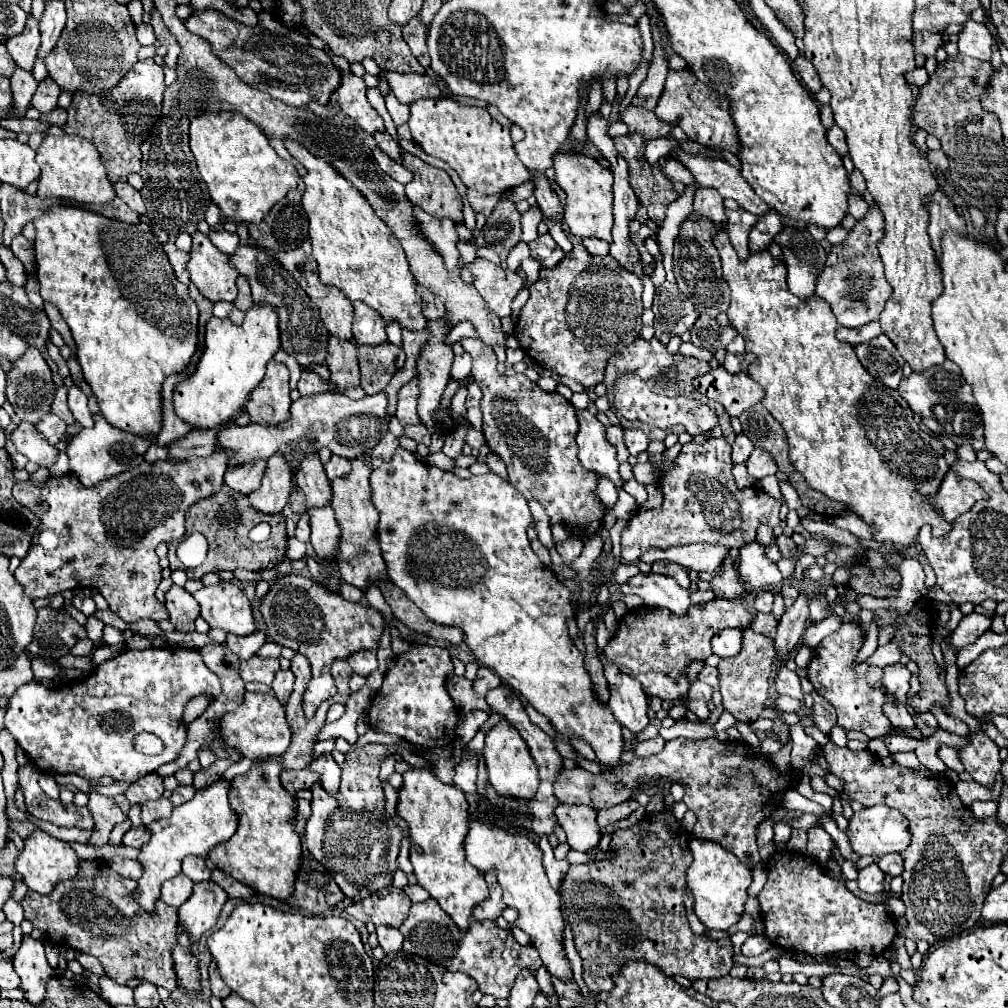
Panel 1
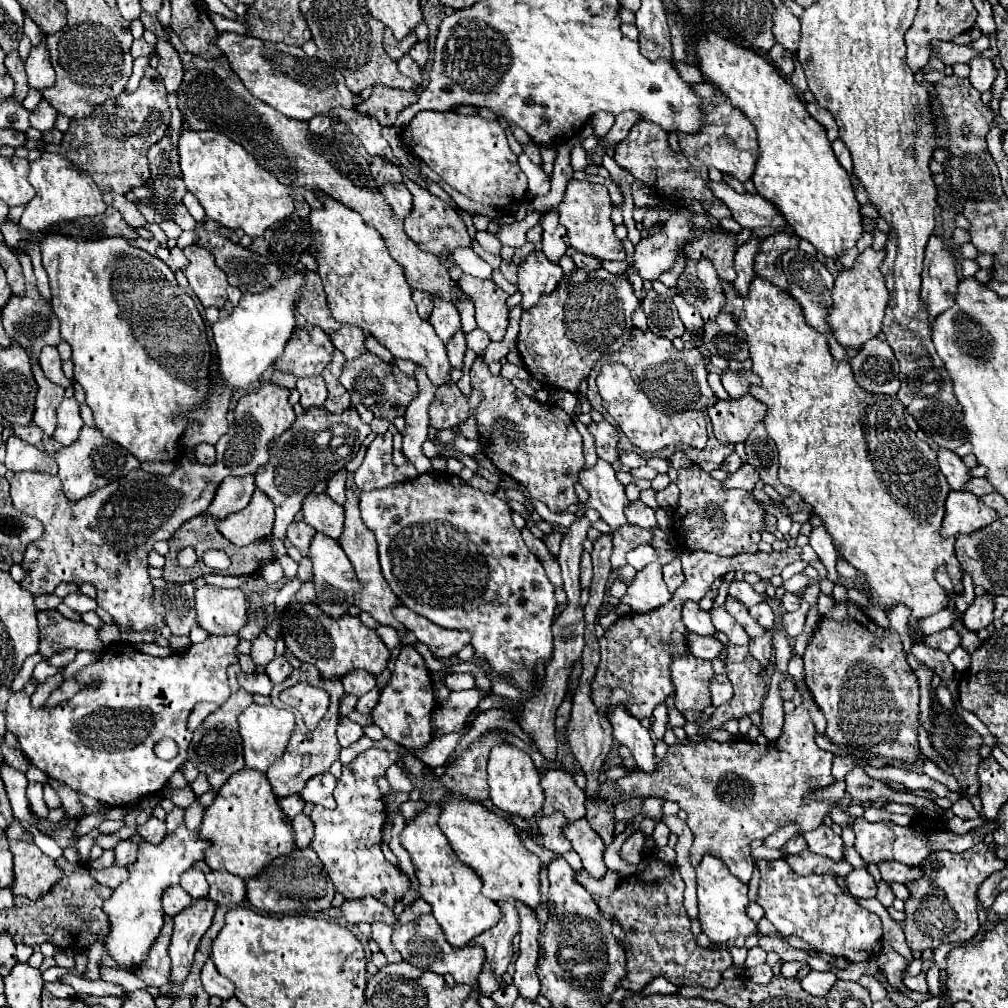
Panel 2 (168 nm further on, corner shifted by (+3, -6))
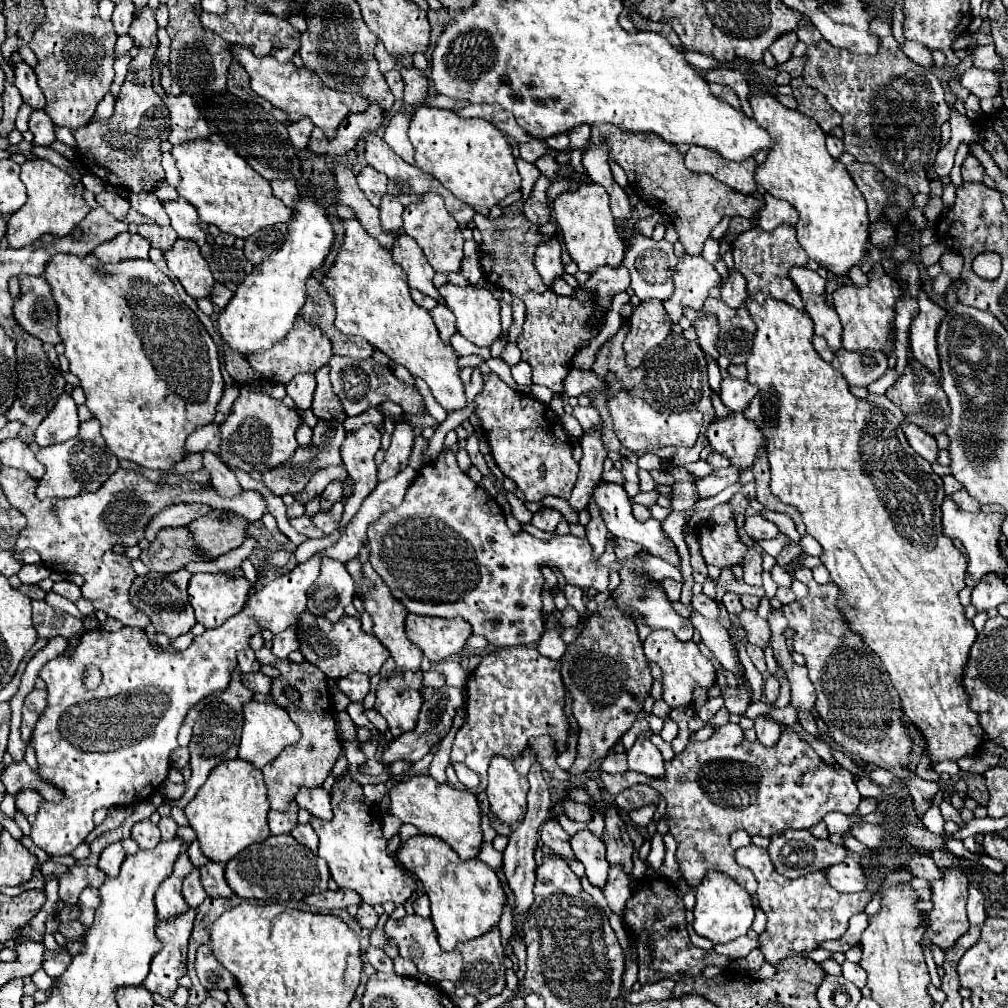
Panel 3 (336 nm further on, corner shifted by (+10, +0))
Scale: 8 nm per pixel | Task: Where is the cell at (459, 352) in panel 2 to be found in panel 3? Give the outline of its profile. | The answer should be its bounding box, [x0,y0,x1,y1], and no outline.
[430,304,456,342]

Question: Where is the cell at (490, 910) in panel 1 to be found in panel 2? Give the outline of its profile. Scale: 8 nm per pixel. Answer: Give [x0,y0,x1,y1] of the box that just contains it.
[473,902,519,996]

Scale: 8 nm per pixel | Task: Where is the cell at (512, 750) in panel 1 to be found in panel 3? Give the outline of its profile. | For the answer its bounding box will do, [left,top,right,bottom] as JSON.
[486,756,528,826]

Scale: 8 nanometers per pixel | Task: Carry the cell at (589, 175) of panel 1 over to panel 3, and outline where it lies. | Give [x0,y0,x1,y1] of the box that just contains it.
[554,184,624,274]

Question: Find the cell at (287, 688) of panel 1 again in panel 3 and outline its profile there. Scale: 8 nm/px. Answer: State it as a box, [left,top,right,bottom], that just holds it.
[272,626,300,658]

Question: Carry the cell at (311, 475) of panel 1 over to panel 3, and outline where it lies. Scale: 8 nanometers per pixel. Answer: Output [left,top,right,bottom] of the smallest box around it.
[312,502,344,534]

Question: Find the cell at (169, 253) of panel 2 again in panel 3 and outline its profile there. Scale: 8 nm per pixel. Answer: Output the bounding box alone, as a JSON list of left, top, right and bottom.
[138,224,178,250]

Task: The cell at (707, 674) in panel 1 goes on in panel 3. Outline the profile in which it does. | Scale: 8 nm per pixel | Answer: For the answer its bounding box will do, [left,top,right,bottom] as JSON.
[722,688,752,716]

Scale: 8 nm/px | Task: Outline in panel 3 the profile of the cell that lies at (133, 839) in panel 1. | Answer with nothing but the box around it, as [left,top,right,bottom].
[98,842,126,878]

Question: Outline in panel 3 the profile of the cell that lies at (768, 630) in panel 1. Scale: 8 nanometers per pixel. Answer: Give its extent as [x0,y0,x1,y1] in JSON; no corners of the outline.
[748,644,766,674]

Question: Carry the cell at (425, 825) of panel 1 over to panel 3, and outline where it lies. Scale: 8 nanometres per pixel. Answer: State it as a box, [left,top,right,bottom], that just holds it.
[396,834,506,952]

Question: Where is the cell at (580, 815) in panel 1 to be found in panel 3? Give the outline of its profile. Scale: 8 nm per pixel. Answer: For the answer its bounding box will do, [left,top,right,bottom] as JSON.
[570,830,610,890]

